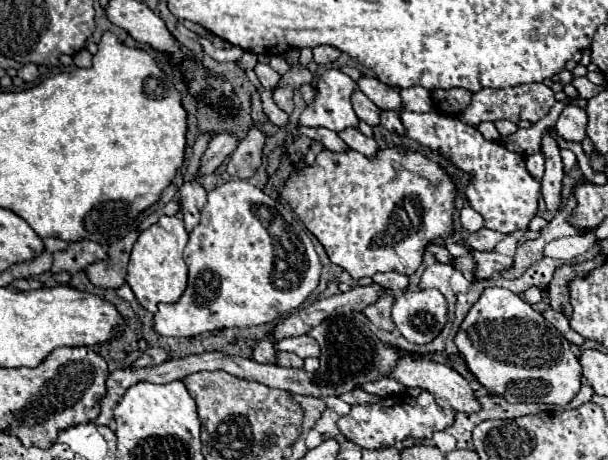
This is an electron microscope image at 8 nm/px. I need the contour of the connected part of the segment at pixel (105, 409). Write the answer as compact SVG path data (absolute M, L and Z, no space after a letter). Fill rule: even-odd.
M335 316L323 320L319 326L315 326L311 336L331 336L331 346L321 346L323 356L321 356L321 368L311 374L301 368L279 368L277 364L259 364L249 358L241 356L229 356L221 352L205 352L205 354L193 354L187 358L179 360L167 360L159 366L149 366L149 368L121 368L109 374L107 378L107 394L101 398L101 414L95 418L95 424L107 426L113 420L113 408L121 400L121 396L127 392L137 382L153 382L153 384L167 384L173 380L183 380L185 376L201 370L225 370L233 376L245 378L245 380L257 380L261 384L267 384L271 388L285 390L289 394L301 394L301 396L315 396L315 398L325 398L325 396L339 396L345 394L347 390L355 390L365 382L375 382L381 378L389 378L395 362L401 358L397 348L385 346L369 328L367 324L355 320L353 316Z

